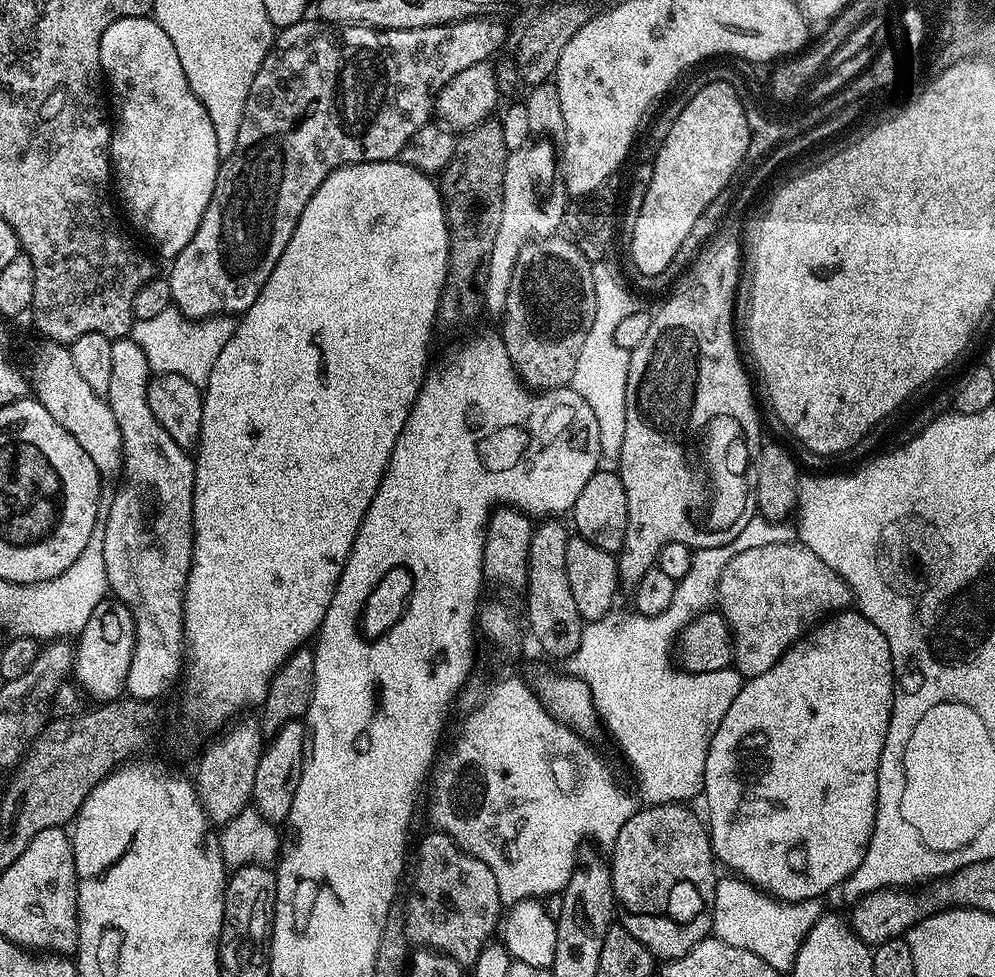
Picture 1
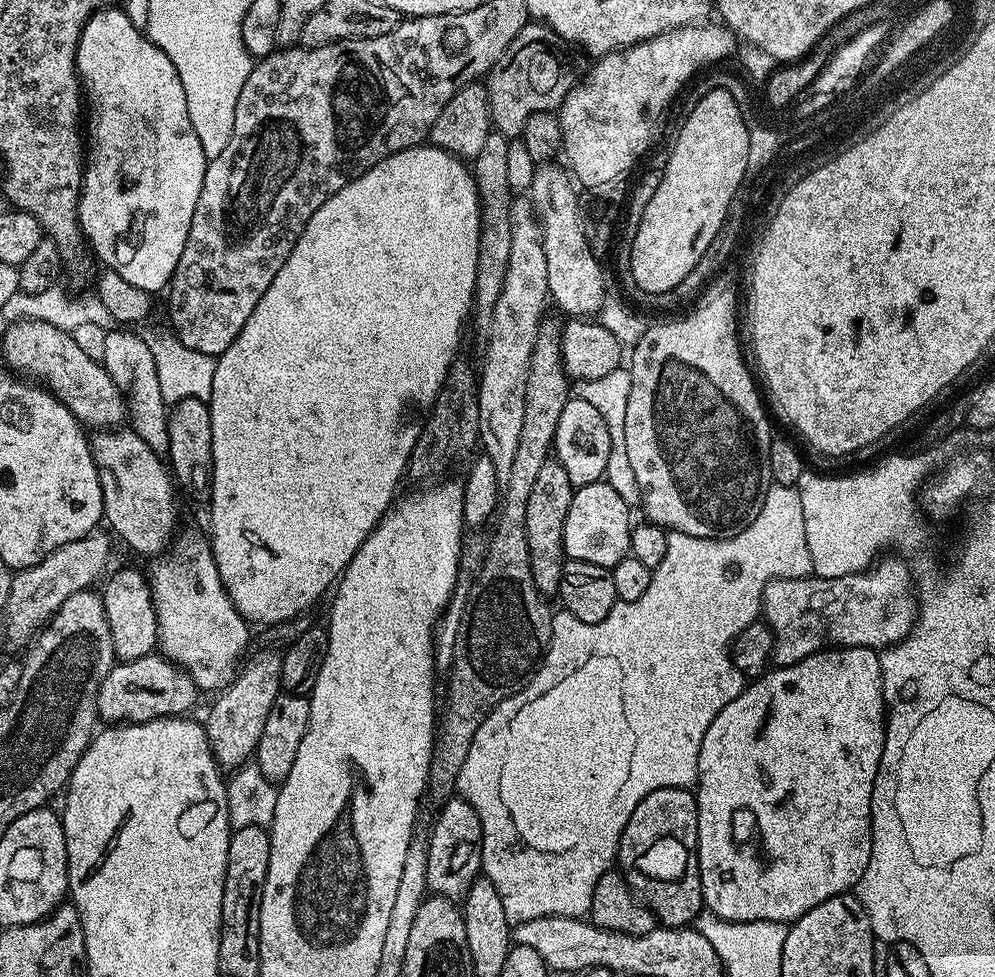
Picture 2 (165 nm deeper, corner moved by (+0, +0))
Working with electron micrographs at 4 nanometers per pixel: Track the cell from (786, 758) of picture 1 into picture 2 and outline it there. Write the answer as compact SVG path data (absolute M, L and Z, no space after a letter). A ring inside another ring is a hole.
M829 646L822 652L810 654L806 659L799 660L797 664L791 664L785 668L776 666L765 671L764 675L753 679L745 687L734 702L730 702L719 712L710 722L706 734L702 738L702 746L698 754L698 774L694 791L696 794L696 805L698 806L698 842L696 843L696 857L700 863L700 889L704 895L704 908L713 912L718 918L723 920L733 920L734 922L754 922L755 920L765 920L766 922L778 922L779 924L791 925L793 920L802 918L802 914L809 912L814 906L826 902L835 896L843 896L849 890L855 889L862 874L866 870L866 862L870 862L870 850L872 849L872 791L874 790L874 778L878 774L878 766L882 758L884 749L884 729L886 727L886 705L882 695L882 685L880 682L880 658L875 648L863 648L854 646L853 648L841 648L839 646Z

